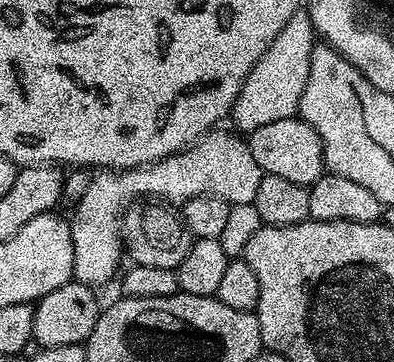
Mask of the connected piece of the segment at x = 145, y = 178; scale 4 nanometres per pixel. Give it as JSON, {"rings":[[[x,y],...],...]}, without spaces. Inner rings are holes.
{"rings":[[[222,129],[211,130],[179,154],[162,158],[151,166],[137,166],[135,170],[119,171],[102,168],[93,175],[84,196],[73,203],[74,215],[69,215],[68,218],[74,257],[73,281],[99,288],[114,273],[119,273],[118,261],[124,258],[120,219],[123,210],[139,196],[153,196],[166,204],[184,204],[196,196],[211,194],[220,196],[220,200],[230,203],[231,206],[253,203],[263,172],[249,151],[247,139]]]}

